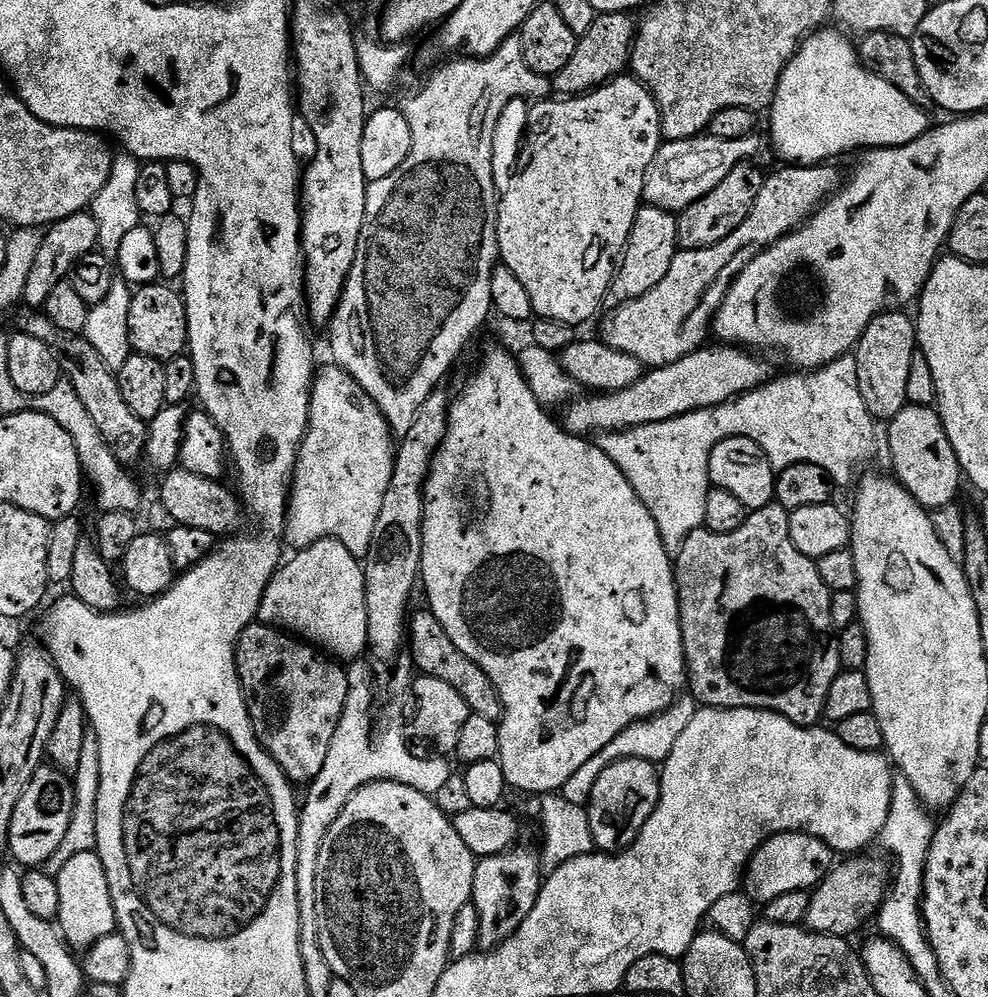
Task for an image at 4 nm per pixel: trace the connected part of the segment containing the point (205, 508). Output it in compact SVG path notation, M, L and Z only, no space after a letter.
M177 466L163 477L158 500L166 506L174 522L182 527L194 527L197 530L211 532L216 538L241 531L240 523L246 517L246 508L239 495L228 488L223 488L220 480L211 480L202 474L194 474L182 466Z

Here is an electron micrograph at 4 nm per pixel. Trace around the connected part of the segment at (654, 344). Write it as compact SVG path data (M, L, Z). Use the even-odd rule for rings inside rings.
M832 162L780 166L784 168L765 179L754 210L746 214L746 222L742 222L734 234L722 238L722 242L714 246L677 251L666 278L662 278L654 290L646 290L642 298L620 304L607 313L602 333L604 343L614 350L622 350L622 354L638 358L638 362L649 369L673 364L678 358L686 358L705 347L707 340L704 339L710 336L716 312L738 273L759 252L796 231L825 200L840 191L842 178L840 180L836 166Z

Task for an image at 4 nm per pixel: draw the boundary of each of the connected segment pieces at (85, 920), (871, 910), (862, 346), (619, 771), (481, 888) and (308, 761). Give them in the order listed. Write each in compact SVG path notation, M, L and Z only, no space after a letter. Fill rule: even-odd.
M96 852L74 854L55 873L55 878L58 886L58 927L73 949L87 950L99 939L117 931L114 902L110 898L106 870Z
M852 854L835 865L832 871L816 885L811 893L812 901L810 910L804 918L804 924L812 932L825 932L831 936L851 937L851 932L856 932L868 919L879 913L880 907L884 905L884 897L888 895L890 887L890 872L884 869L884 864L876 856L869 854Z
M904 310L880 312L866 326L862 338L856 343L854 355L858 366L858 390L866 402L866 410L880 422L890 422L906 407L906 385L910 375L910 362L918 350L916 321Z
M640 756L616 760L599 775L586 805L592 843L599 851L615 854L632 847L646 818L654 814L660 801L660 772L657 765Z
M519 848L497 856L483 857L476 865L470 903L478 910L481 949L491 950L509 940L518 930L518 926L526 922L526 914L534 910L534 902L538 898L542 883L542 864L526 849Z
M254 622L240 636L236 649L236 669L244 688L244 700L254 726L258 742L278 762L278 766L296 786L307 786L322 770L334 730L342 718L348 697L348 673L335 659L329 658L313 645L271 625Z

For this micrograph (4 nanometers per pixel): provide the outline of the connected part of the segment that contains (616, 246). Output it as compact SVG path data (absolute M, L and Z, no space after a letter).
M631 74L617 76L616 79L603 84L591 92L571 98L552 98L547 102L536 102L532 113L528 116L528 129L524 132L524 149L520 152L520 173L508 184L508 189L498 196L496 209L496 233L498 234L499 259L510 270L514 270L518 282L530 294L532 311L541 320L566 322L573 326L581 326L605 303L608 287L612 285L612 277L616 275L618 261L624 254L624 247L630 238L630 230L634 226L634 218L644 200L644 183L648 177L650 166L658 154L662 143L660 131L660 111L656 99L644 83Z

